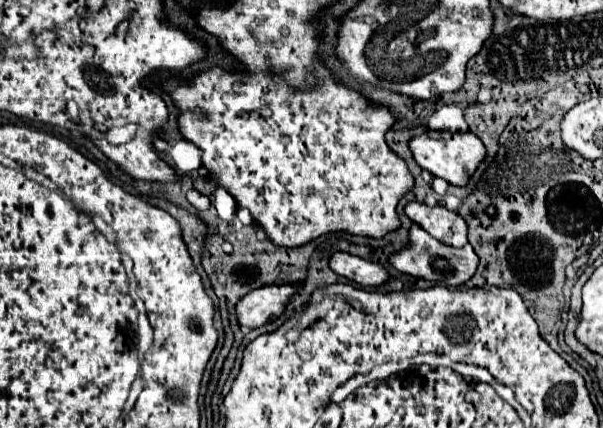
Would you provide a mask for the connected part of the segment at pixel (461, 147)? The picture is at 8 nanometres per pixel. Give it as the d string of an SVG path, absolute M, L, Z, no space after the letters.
M426 131L420 137L410 141L410 149L414 153L416 163L426 169L434 177L442 177L450 185L464 187L468 179L474 175L478 165L486 157L484 143L474 133L446 133L446 131Z

